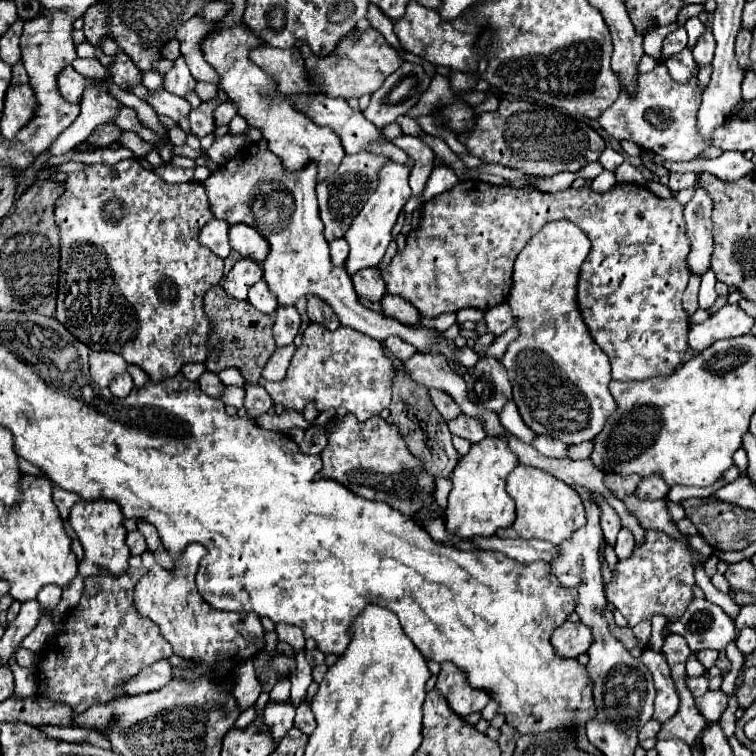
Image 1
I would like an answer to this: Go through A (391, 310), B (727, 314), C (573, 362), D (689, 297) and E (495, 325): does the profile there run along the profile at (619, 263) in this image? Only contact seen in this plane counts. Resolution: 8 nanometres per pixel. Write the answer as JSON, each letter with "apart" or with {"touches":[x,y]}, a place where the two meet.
{"A":{"touches":[406,301]},"B":{"touches":[687,336]},"C":{"touches":[576,286]},"D":{"touches":[682,298]},"E":{"touches":[496,306]}}

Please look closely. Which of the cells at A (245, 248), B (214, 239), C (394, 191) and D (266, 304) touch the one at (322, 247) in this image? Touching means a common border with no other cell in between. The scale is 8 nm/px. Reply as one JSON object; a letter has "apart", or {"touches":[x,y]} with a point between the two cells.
{"A":{"touches":[258,233]},"B":{"touches":[222,219]},"C":{"touches":[346,272]},"D":{"touches":[271,291]}}

